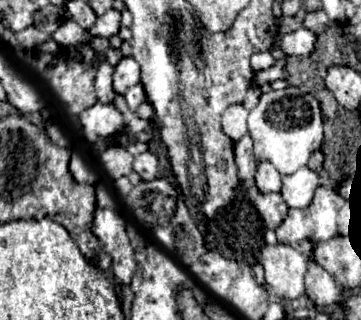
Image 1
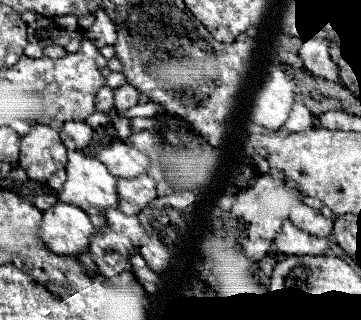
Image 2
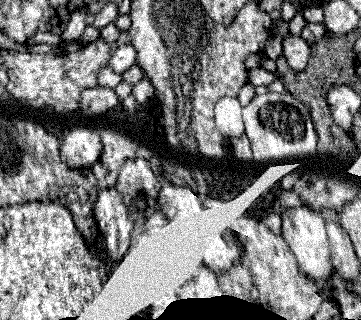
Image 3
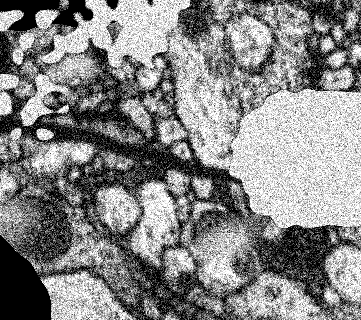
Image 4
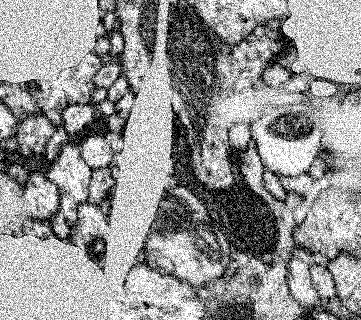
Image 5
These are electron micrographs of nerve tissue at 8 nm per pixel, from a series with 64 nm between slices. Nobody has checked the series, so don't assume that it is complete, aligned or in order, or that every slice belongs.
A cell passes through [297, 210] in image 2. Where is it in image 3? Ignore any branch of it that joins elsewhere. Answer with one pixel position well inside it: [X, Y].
[344, 258]

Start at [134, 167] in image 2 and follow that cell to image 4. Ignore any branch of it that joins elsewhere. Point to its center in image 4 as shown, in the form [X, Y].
[177, 178]

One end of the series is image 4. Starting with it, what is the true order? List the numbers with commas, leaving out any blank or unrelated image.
4, 1, 3, 5, 2

